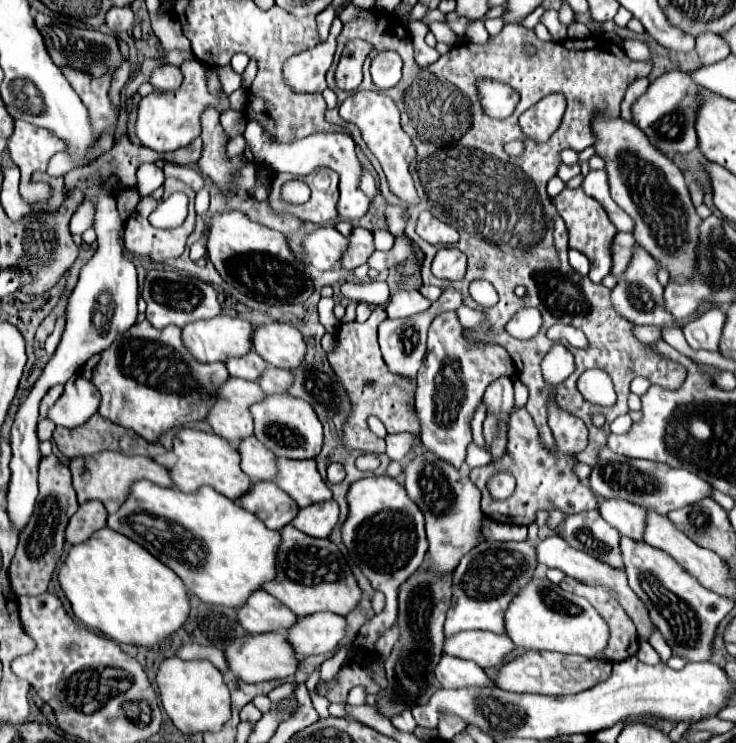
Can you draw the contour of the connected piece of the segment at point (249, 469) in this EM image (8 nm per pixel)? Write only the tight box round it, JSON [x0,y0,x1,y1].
[238,435,276,481]

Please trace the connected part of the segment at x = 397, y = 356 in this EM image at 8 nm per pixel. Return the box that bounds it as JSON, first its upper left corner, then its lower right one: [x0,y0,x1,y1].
[378,301,448,381]

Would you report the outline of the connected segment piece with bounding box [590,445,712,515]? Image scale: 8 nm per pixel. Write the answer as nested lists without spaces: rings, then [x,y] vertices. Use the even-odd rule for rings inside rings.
[[[604,445],[598,449],[598,463],[590,473],[590,489],[598,497],[620,497],[644,509],[654,509],[656,513],[666,515],[668,511],[680,509],[684,505],[694,505],[700,499],[710,497],[712,487],[686,469],[674,469],[656,461],[620,457],[618,453],[612,453],[608,445]]]

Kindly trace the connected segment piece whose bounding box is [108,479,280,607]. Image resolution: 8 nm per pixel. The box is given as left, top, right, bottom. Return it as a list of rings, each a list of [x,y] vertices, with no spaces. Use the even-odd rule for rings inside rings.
[[[146,479],[134,481],[124,505],[108,517],[108,527],[148,549],[204,603],[240,607],[252,591],[274,579],[280,533],[268,529],[256,515],[212,487],[182,493],[176,487],[158,487]],[[136,513],[140,513],[140,517],[132,517]],[[178,527],[184,531],[178,531]],[[192,547],[200,547],[202,551],[202,559],[196,565],[184,557],[184,551],[192,553]]]

